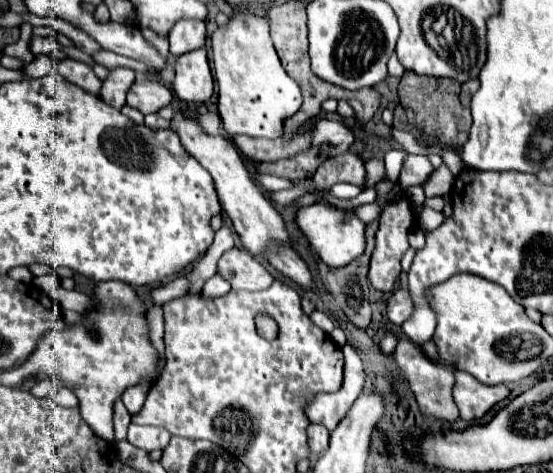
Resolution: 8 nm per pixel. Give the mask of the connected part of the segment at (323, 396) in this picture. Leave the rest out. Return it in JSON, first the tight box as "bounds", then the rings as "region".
{"bounds":[305,345,363,431],"region":[[[351,345],[343,347],[345,355],[345,381],[343,387],[335,393],[315,393],[313,399],[305,405],[305,415],[311,423],[325,425],[329,431],[333,431],[339,421],[347,415],[353,401],[363,391],[363,363],[357,355],[357,351]]]}

